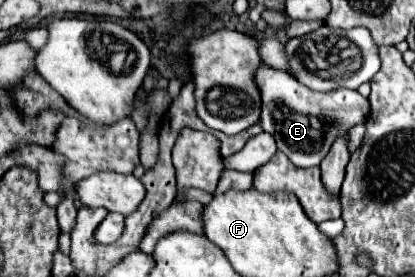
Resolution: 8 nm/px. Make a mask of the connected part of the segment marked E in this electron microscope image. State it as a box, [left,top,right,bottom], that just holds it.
[256,66,368,168]

